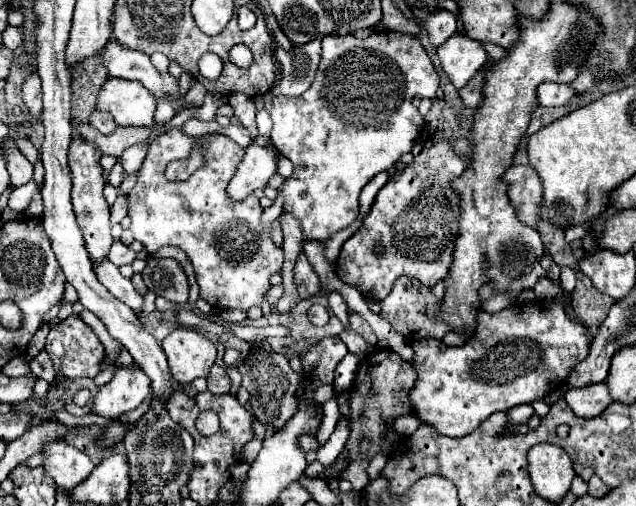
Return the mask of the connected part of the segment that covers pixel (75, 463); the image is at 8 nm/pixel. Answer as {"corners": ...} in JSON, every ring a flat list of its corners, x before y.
{"corners":[[65,442,49,444,45,446,43,452,47,454,47,460,43,462,43,466,49,472,49,476,55,480,57,488,61,490,73,490,97,466,89,456,85,456,83,452,79,452,77,448]]}

